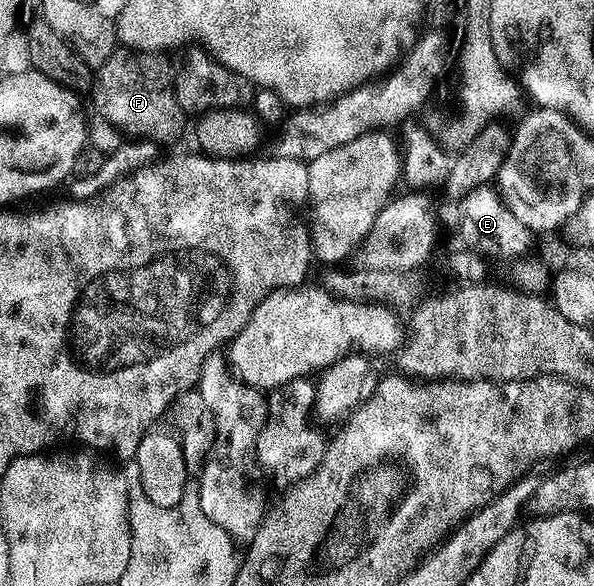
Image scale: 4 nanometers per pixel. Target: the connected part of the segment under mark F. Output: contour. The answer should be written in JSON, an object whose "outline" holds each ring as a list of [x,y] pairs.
{"outline":[[[118,48],[107,56],[102,65],[97,67],[93,75],[93,85],[88,91],[88,97],[94,101],[94,110],[99,119],[112,123],[123,135],[134,140],[147,142],[174,142],[182,134],[182,129],[188,121],[187,115],[180,108],[174,95],[174,76],[172,62],[166,59],[167,55],[153,50],[132,50]]]}

